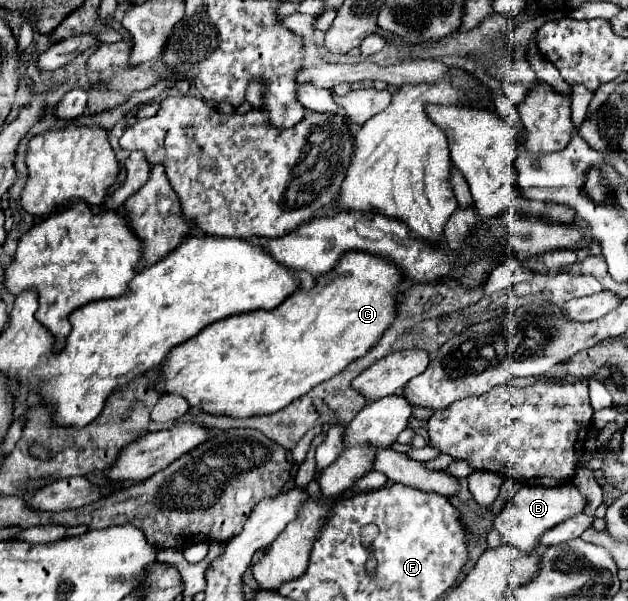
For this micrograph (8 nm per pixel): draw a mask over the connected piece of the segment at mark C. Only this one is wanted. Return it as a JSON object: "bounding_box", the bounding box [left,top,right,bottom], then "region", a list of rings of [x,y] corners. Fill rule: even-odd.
{"bounding_box":[157,252,403,416],"region":[[[345,252],[331,272],[315,278],[311,290],[295,290],[273,310],[253,310],[209,324],[193,340],[175,346],[165,360],[157,382],[163,392],[177,392],[189,400],[191,408],[211,414],[255,416],[277,412],[317,384],[339,374],[347,364],[367,354],[369,348],[379,342],[383,332],[395,322],[401,284],[403,276],[399,276],[399,268],[395,268],[393,260],[369,252]]]}

